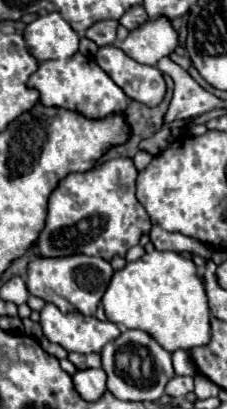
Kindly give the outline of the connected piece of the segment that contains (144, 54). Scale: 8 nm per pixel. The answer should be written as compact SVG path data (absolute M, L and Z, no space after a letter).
M159 16L155 20L147 20L137 30L131 30L127 40L121 44L121 50L141 64L157 66L161 58L175 52L177 44L179 34L171 20L167 16Z

